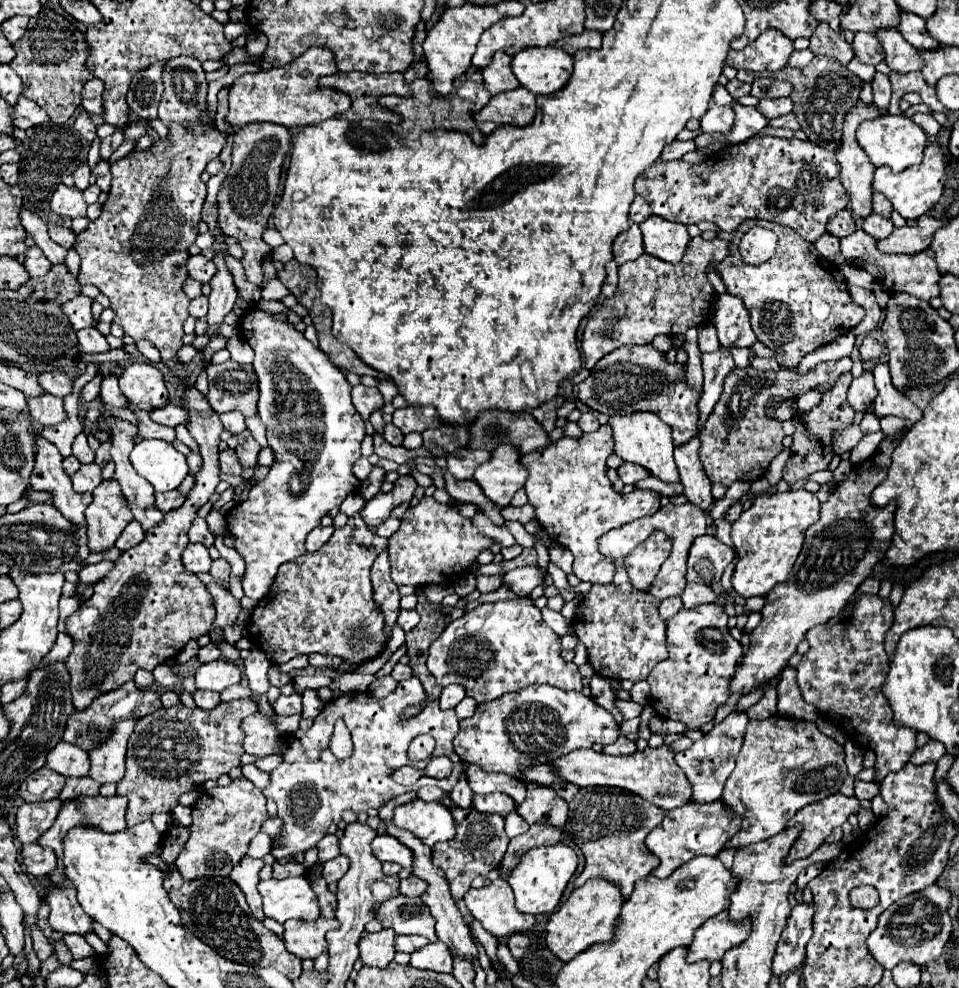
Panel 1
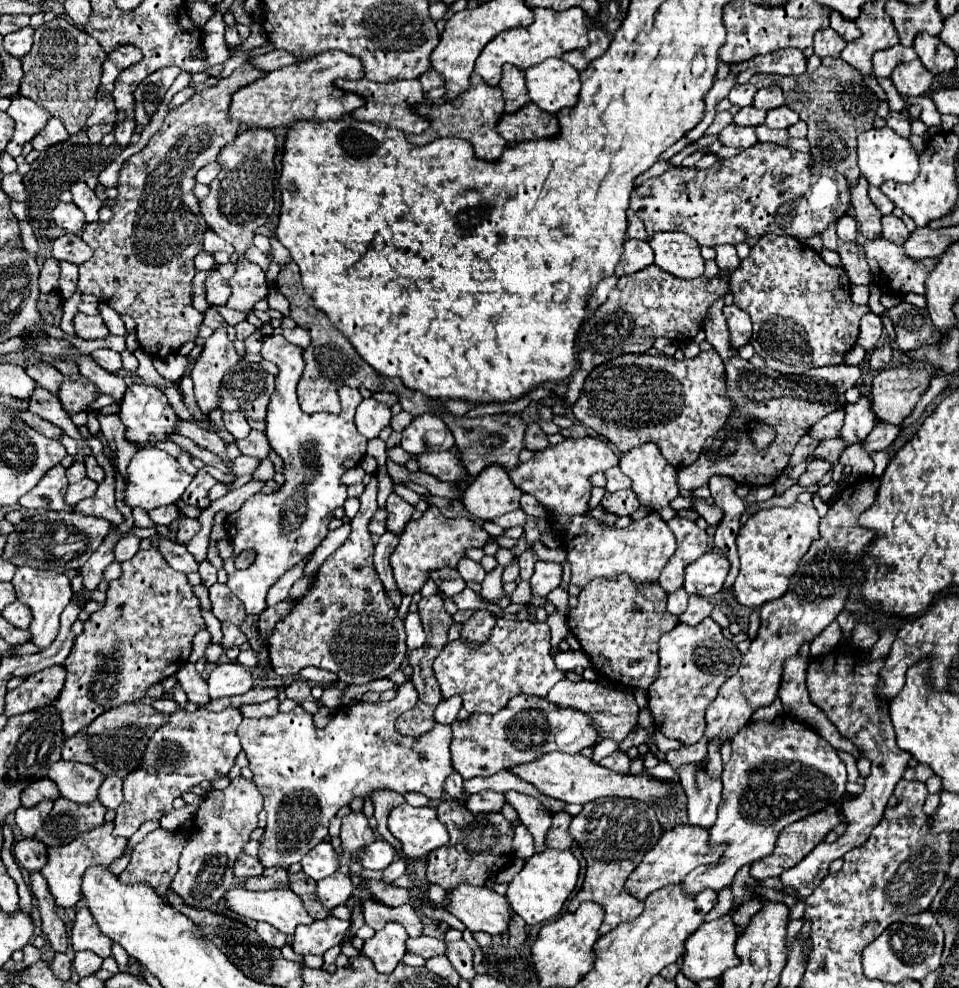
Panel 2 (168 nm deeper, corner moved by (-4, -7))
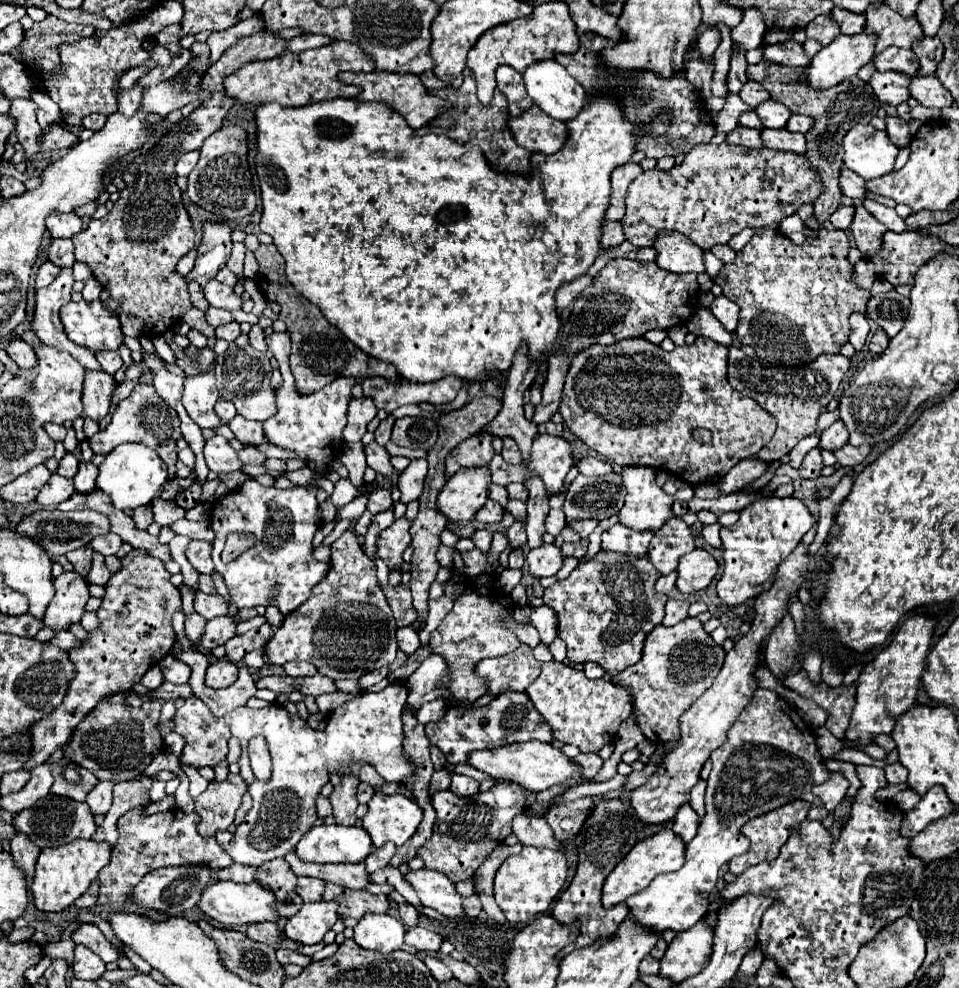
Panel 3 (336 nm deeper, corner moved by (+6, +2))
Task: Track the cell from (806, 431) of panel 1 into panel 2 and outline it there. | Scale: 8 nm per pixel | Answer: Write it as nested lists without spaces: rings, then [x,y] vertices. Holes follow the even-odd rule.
[[[813,460],[813,462],[807,466],[805,474],[799,478],[799,484],[801,484],[801,486],[817,484],[817,482],[823,478],[823,474],[827,474],[829,470],[831,470],[831,464],[829,464],[829,462],[825,462],[825,460]]]

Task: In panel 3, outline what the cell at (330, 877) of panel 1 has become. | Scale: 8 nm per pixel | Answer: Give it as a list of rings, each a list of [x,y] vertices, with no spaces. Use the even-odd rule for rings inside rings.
[[[299,877],[299,883],[297,883],[297,893],[303,897],[303,901],[305,901],[305,903],[321,901],[321,899],[323,899],[323,889],[325,889],[325,881],[323,881],[323,879]]]

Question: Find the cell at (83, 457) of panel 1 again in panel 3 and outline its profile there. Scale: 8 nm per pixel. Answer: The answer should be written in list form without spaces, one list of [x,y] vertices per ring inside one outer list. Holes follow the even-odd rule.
[[[81,461],[79,463],[79,473],[73,477],[77,493],[93,491],[93,485],[95,485],[95,479],[97,479],[97,471],[99,469],[91,461]]]

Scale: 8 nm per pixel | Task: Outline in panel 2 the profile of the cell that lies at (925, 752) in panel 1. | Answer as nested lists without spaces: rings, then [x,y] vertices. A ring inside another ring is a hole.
[[[919,764],[915,768],[907,768],[905,774],[903,774],[903,778],[911,780],[911,782],[925,782],[929,776],[933,776],[933,772],[925,764]]]

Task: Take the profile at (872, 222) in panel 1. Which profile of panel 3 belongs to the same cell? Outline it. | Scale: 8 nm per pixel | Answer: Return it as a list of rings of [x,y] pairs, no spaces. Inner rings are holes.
[[[865,199],[865,201],[863,201],[863,205],[865,205],[865,209],[867,209],[869,213],[873,213],[873,217],[875,217],[877,221],[881,221],[889,231],[903,233],[903,231],[907,229],[905,221],[895,213],[895,209],[885,207],[885,205],[881,205],[881,203],[873,201],[873,199]]]

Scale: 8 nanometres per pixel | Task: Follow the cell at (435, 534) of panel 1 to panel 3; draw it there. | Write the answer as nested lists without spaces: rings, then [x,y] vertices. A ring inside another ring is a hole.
[[[401,517],[395,519],[393,525],[389,529],[385,529],[381,533],[381,539],[377,541],[379,551],[377,555],[385,561],[385,565],[389,567],[389,571],[401,571],[403,567],[403,551],[411,545],[411,523],[409,519]]]

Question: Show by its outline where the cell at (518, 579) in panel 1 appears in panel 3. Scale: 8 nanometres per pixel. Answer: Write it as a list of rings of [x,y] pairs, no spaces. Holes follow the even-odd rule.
[[[541,545],[537,549],[531,549],[527,553],[527,563],[529,563],[529,573],[537,579],[541,577],[551,577],[561,569],[563,557],[561,549],[555,545]]]

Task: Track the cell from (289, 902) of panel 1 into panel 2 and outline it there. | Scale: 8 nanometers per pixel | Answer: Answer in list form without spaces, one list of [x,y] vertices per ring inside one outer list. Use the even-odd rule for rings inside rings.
[[[235,886],[225,896],[225,908],[255,922],[267,922],[283,934],[293,934],[299,924],[313,922],[299,896],[295,896],[295,892],[289,888],[249,892],[241,886]]]

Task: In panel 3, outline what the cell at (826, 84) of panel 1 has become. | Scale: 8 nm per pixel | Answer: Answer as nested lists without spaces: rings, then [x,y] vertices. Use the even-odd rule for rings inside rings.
[[[765,79],[763,85],[769,89],[769,93],[775,101],[785,103],[793,113],[803,113],[813,119],[813,129],[809,129],[805,133],[805,139],[807,139],[805,155],[825,183],[825,193],[815,203],[815,217],[819,223],[823,223],[841,205],[841,197],[843,197],[843,193],[839,189],[839,177],[841,177],[841,167],[843,167],[843,155],[841,155],[843,137],[853,125],[869,123],[873,113],[877,115],[879,99],[873,93],[873,89],[869,87],[869,83],[865,83],[861,79],[845,79],[839,85],[829,87],[829,89],[813,89],[807,83],[807,79],[805,81],[791,81],[791,79],[789,81],[785,81],[785,79],[769,81],[769,79]]]

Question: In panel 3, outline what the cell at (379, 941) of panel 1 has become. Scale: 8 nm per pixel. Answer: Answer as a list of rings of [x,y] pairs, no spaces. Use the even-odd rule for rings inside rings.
[[[369,913],[355,925],[353,931],[353,939],[359,947],[387,955],[401,949],[405,927],[401,921],[387,913]]]

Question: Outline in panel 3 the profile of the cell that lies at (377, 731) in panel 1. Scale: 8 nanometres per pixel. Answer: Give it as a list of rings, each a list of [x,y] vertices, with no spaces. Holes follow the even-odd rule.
[[[389,683],[379,693],[363,691],[359,697],[349,699],[329,713],[327,727],[323,731],[313,729],[299,713],[291,715],[283,705],[273,703],[265,709],[237,707],[225,715],[225,723],[231,733],[241,741],[241,775],[249,783],[253,807],[245,821],[237,827],[233,841],[225,845],[225,851],[235,863],[261,865],[265,861],[285,857],[295,851],[299,839],[315,825],[317,809],[315,801],[321,795],[323,785],[329,783],[333,771],[343,773],[355,763],[371,765],[385,781],[405,783],[413,777],[419,765],[411,763],[411,757],[403,749],[403,721],[401,711],[407,701],[407,687],[403,683]],[[263,735],[271,751],[273,777],[265,783],[251,783],[251,767],[247,759],[247,743],[251,737]]]

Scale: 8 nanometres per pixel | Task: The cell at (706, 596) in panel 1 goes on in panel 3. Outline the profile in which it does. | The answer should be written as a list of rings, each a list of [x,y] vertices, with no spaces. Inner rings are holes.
[[[669,599],[667,605],[665,605],[663,625],[677,625],[679,621],[683,621],[683,619],[687,617],[687,609],[689,609],[689,603],[687,603],[687,601]]]

